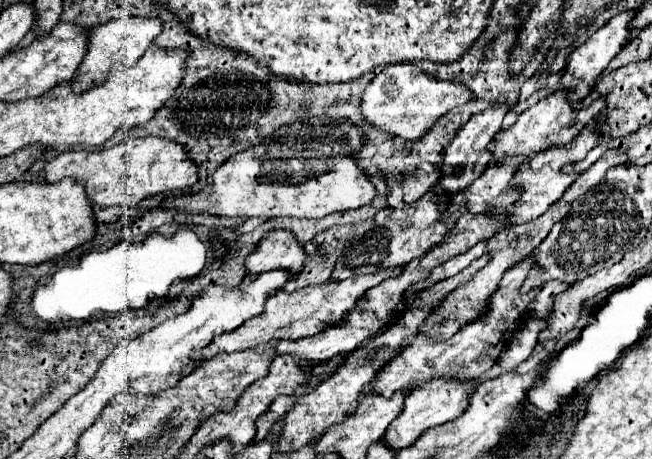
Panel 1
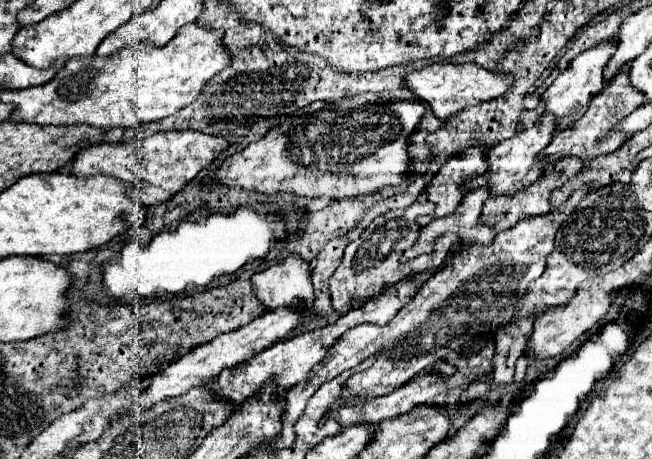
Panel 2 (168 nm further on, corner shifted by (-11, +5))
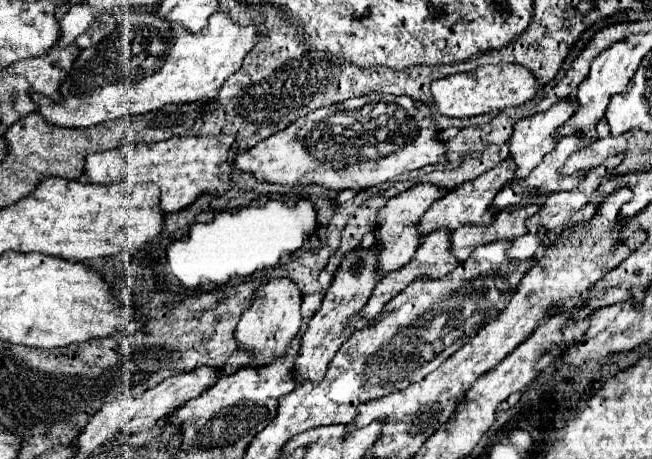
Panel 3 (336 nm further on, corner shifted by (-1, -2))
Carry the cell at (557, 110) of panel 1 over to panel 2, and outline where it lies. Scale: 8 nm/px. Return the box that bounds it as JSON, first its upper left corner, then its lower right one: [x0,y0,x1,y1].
[463,115,555,197]

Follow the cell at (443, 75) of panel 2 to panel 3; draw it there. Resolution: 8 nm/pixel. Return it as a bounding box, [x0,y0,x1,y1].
[431,64,539,118]

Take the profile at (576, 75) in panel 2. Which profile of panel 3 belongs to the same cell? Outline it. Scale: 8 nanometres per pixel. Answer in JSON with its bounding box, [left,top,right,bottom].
[511,98,577,180]

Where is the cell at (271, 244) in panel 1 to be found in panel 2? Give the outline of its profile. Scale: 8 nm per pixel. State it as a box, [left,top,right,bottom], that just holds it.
[251,255,313,309]

